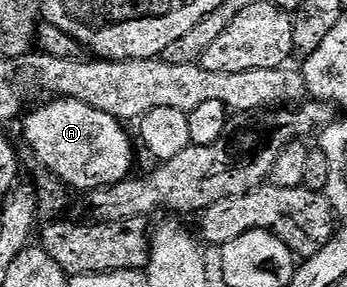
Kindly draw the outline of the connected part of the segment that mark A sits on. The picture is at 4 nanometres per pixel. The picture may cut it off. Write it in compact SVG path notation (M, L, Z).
M50 98L35 112L27 111L21 124L26 144L34 151L35 158L63 185L71 184L85 194L94 188L107 188L131 179L134 148L129 134L122 129L125 128L123 121L112 114L104 114L79 100Z

